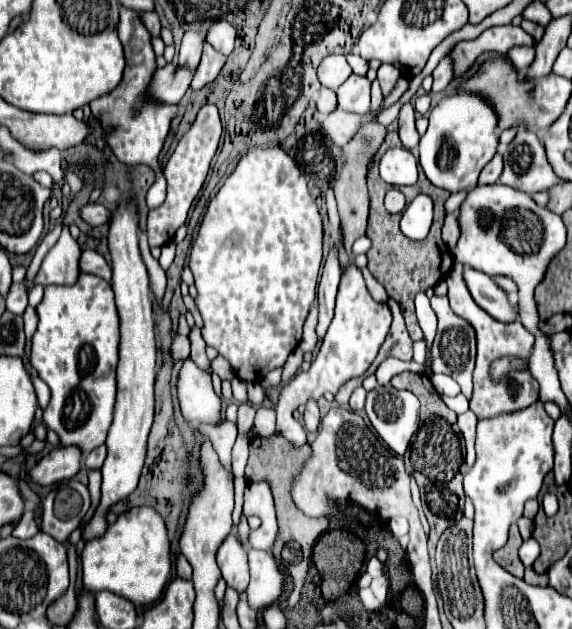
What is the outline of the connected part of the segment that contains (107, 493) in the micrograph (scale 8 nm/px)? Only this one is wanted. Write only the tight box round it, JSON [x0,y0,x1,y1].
[82,203,156,541]

